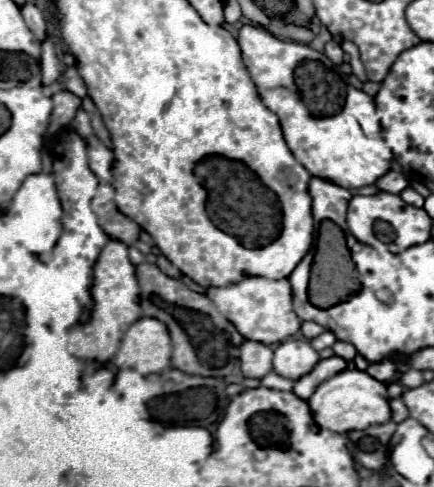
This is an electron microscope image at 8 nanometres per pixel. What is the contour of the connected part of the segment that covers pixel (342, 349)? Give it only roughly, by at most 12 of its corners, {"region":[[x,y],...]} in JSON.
{"region":[[336,341],[334,353],[344,361],[356,357],[356,347],[350,343]]}

